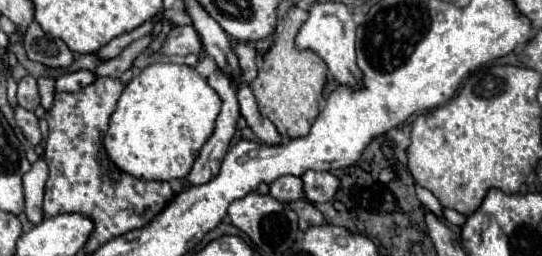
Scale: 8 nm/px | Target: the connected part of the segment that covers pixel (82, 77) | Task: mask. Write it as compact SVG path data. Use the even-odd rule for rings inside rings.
M79 70L55 78L55 92L77 92L79 88L95 82L95 74L89 70Z

